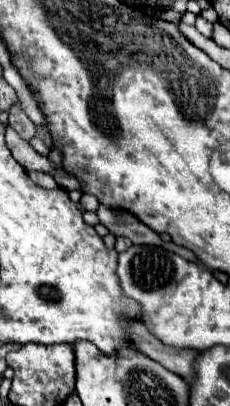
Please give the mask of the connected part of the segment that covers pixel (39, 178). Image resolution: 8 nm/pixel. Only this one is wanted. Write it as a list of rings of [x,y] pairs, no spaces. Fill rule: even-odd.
[[[30,171],[28,175],[30,175],[30,179],[32,179],[36,185],[40,185],[40,187],[46,187],[46,189],[56,189],[56,187],[58,187],[58,183],[54,181],[54,177],[52,177],[52,175],[48,175],[48,173]]]

